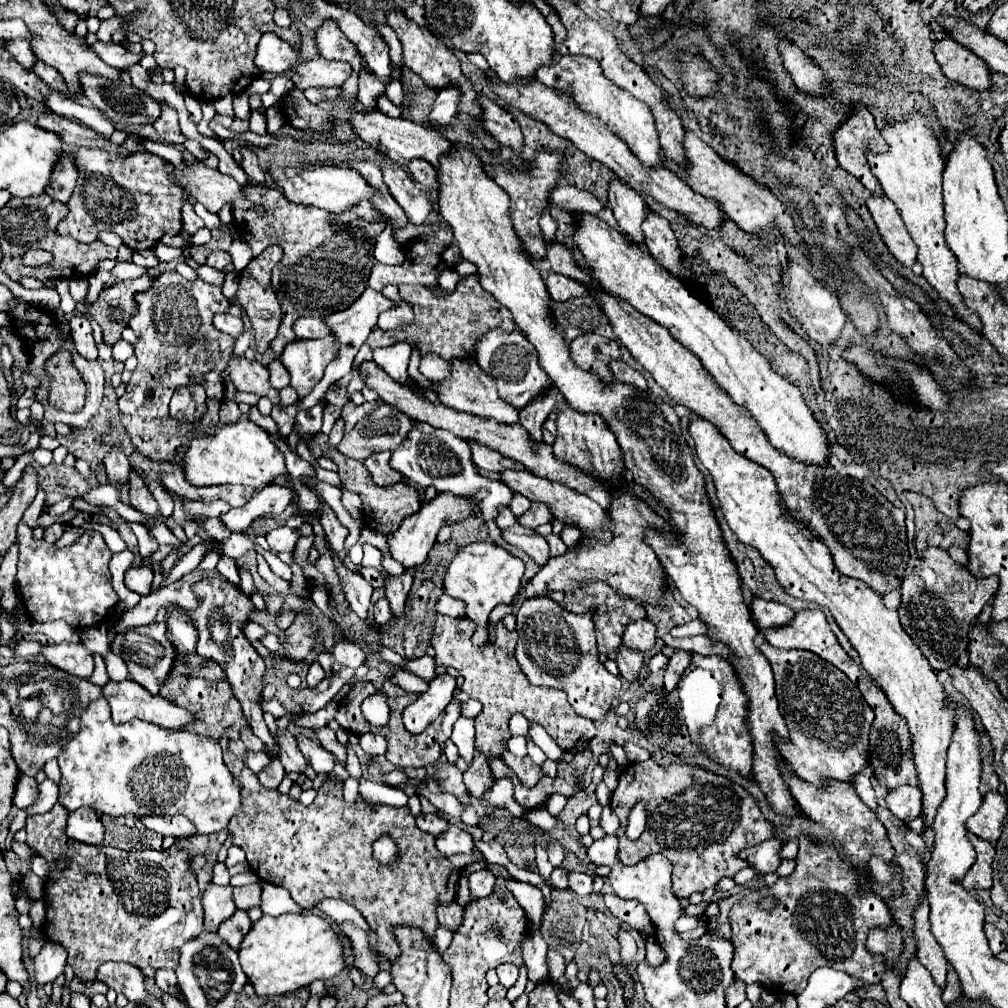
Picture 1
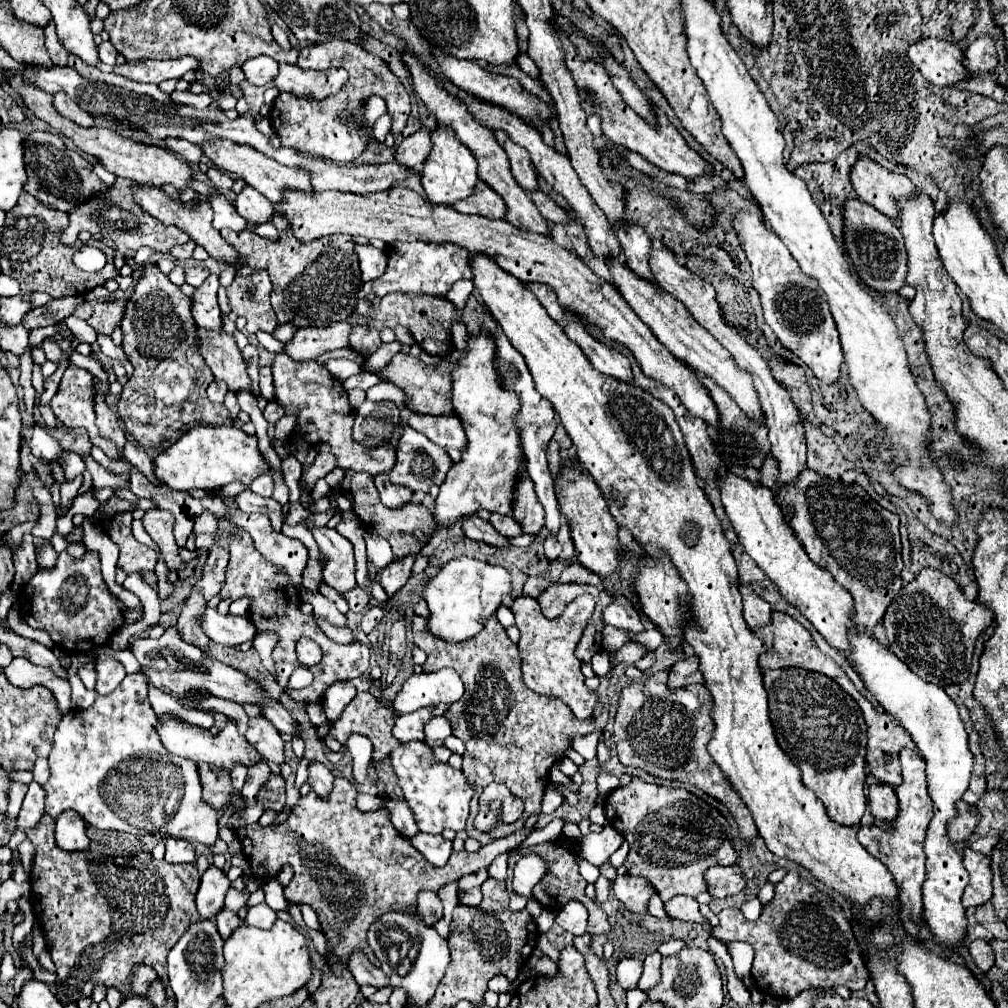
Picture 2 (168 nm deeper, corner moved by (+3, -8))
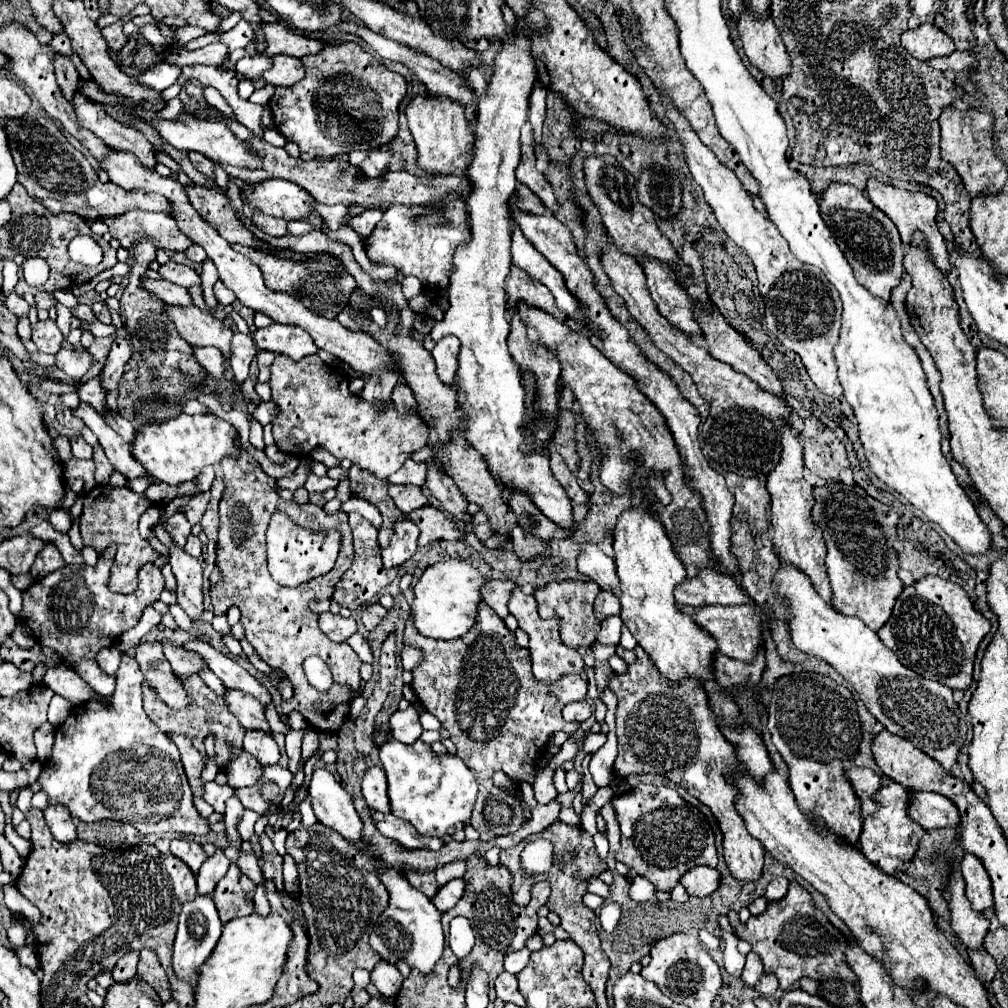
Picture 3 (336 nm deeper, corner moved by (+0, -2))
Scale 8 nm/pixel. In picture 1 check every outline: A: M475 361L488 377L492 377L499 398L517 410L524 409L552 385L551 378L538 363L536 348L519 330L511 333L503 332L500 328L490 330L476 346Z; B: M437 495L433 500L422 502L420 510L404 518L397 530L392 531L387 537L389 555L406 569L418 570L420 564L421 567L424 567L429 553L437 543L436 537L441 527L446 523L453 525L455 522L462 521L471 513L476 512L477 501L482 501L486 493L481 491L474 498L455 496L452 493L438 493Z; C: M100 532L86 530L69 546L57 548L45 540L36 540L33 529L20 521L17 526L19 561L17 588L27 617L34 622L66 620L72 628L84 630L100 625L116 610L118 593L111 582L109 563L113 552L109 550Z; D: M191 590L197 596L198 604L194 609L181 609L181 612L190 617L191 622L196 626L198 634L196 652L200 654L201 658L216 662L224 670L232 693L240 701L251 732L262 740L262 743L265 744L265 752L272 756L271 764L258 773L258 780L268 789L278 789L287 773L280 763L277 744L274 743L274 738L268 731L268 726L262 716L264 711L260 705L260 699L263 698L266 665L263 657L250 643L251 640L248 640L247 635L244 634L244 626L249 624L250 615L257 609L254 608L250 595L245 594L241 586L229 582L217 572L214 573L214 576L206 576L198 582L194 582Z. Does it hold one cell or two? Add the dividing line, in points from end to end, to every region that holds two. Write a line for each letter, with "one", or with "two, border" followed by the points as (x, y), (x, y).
A: one
B: one
C: one
D: one

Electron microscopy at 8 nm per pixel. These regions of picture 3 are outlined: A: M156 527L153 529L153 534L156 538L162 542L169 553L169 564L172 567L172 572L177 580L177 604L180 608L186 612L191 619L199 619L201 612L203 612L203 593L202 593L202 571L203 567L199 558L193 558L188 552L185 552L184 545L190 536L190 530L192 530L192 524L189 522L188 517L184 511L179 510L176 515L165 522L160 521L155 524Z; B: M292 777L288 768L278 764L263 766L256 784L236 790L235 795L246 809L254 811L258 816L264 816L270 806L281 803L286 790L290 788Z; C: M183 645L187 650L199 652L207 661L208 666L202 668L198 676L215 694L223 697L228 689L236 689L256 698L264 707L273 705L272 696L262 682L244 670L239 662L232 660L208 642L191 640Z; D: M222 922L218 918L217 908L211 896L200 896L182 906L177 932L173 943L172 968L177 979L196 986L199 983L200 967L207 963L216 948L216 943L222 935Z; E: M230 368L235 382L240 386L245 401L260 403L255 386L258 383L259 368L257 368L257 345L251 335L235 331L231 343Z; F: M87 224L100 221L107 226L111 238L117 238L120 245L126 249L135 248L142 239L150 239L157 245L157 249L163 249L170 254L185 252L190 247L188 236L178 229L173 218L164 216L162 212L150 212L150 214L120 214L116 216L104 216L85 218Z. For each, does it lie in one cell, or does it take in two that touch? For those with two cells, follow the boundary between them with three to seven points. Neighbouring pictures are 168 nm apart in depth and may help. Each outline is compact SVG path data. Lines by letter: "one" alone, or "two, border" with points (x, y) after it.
A: two, border (165, 522), (166, 528), (173, 539), (182, 547)
B: one
C: two, border (207, 666), (217, 677), (228, 688)
D: one
E: two, border (254, 359), (249, 364), (246, 379), (239, 385)
F: one

